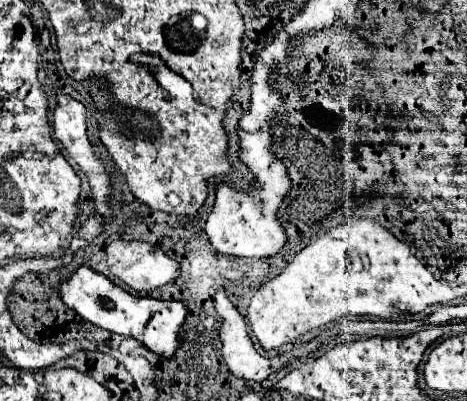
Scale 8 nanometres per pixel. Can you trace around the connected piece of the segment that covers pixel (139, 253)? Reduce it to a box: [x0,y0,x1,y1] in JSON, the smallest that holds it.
[106,239,178,291]

